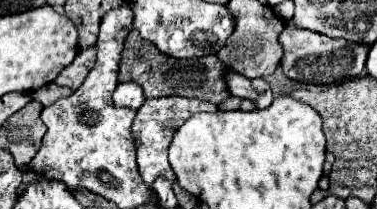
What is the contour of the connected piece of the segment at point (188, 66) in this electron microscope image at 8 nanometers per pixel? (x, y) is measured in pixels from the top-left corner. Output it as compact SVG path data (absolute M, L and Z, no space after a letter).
M130 31L124 55L120 61L120 81L136 81L142 85L146 99L150 97L170 97L170 95L180 95L180 97L196 97L210 101L214 105L220 105L220 101L230 97L228 85L226 85L226 73L230 67L226 67L216 55L206 55L206 57L196 57L196 59L174 59L158 51L158 47L150 41L142 41L138 33Z

